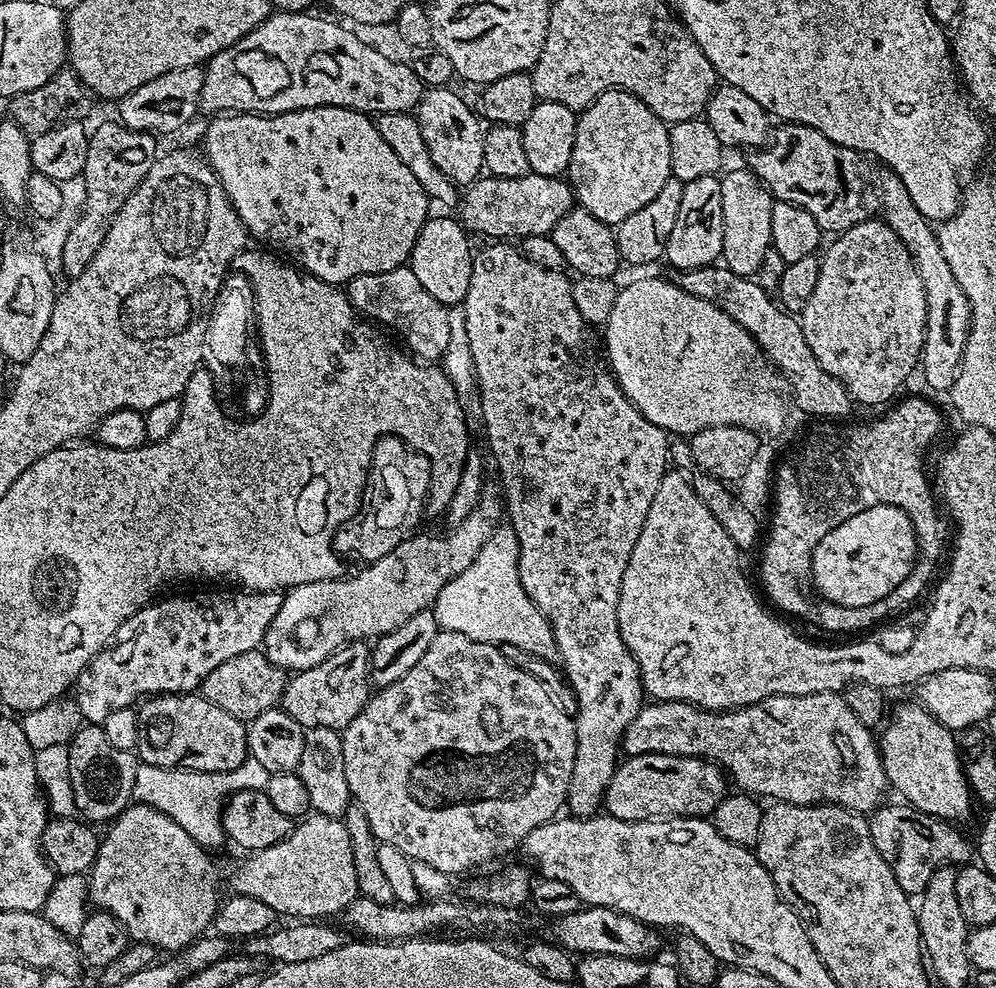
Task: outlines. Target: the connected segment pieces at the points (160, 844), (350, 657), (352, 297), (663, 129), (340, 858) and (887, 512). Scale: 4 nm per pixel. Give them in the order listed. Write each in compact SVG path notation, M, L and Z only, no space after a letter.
M133 803L125 808L115 820L111 821L109 828L112 829L108 833L103 833L100 849L96 855L96 860L91 866L90 875L87 877L89 901L99 911L108 912L114 918L118 918L118 922L128 931L129 937L133 941L155 945L156 948L168 954L179 952L187 944L192 944L197 938L205 935L212 928L212 919L216 917L216 910L222 903L222 895L220 896L220 872L216 869L215 862L208 857L211 856L209 849L204 848L198 842L194 842L194 838L190 838L190 834L186 834L186 830L182 830L182 826L178 826L176 822L166 818L166 814L154 810L149 804Z
M357 642L340 648L333 656L318 666L295 673L285 686L282 707L294 722L305 728L335 728L343 730L354 722L356 715L364 709L370 695L368 678L367 643Z
M405 266L378 274L358 274L348 281L346 291L348 301L361 317L393 328L404 339L403 347L413 357L424 362L436 362L443 357L446 342L450 342L448 308L422 287L411 268Z
M619 90L602 93L590 107L579 113L576 122L574 154L566 173L575 203L594 214L594 218L613 226L642 210L642 206L646 206L646 202L672 179L668 129L669 125L659 120L638 97Z
M309 815L293 827L285 840L244 859L248 860L241 862L231 891L266 902L281 917L332 918L328 916L343 913L357 899L350 834L343 819L335 816Z
M876 504L854 518L846 518L812 552L810 577L816 583L815 591L838 606L870 606L888 594L914 566L916 542L910 517L894 506Z

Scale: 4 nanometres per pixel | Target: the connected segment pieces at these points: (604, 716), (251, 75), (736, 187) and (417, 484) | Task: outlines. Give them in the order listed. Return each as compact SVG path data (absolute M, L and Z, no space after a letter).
M488 242L484 249L477 251L472 257L470 270L470 290L466 290L466 298L462 305L464 321L466 322L466 338L470 342L470 358L472 369L476 375L476 388L480 392L480 416L484 419L484 436L488 439L488 448L492 451L492 460L496 463L496 472L500 475L502 493L502 508L506 513L507 523L518 538L518 578L522 582L522 590L538 606L548 623L552 626L558 664L564 667L568 675L568 684L576 695L574 719L576 722L576 753L574 754L574 770L570 774L570 786L566 808L573 817L583 818L597 815L601 811L606 794L606 786L614 774L616 765L622 756L622 741L626 726L634 722L634 718L646 703L644 683L640 681L638 662L630 654L626 642L622 642L622 634L618 630L618 594L622 586L622 574L626 570L626 562L634 550L634 542L638 542L638 534L642 534L642 525L646 523L646 514L650 514L650 502L654 502L654 494L658 494L658 486L665 472L669 471L668 459L669 433L663 428L654 426L626 398L626 394L618 386L611 368L608 367L602 355L598 336L593 325L588 324L578 314L578 306L574 306L572 280L564 277L563 271L546 270L546 266L534 266L530 258L521 254L519 247L508 242Z
M273 11L260 24L238 38L229 48L206 61L204 81L200 90L200 108L208 114L279 114L298 108L338 106L369 114L381 112L412 112L419 104L426 86L410 70L407 62L400 64L384 52L359 40L343 23L335 24L324 16L308 16L307 11Z
M741 166L725 171L720 176L722 194L722 264L739 276L755 277L762 258L772 246L770 234L770 214L772 213L772 193L761 184L751 168Z
M386 436L377 440L372 450L370 476L376 479L376 485L367 489L366 499L355 517L356 524L355 520L345 524L332 540L332 547L341 557L348 559L349 556L359 562L371 562L390 554L394 546L417 531L416 523L426 512L426 482L430 478L430 466L421 452L409 448L395 436Z

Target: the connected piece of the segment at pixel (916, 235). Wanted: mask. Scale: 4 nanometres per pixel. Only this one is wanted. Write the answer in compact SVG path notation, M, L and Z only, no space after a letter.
M884 166L879 169L881 172L876 176L876 200L880 203L879 215L884 223L902 238L906 250L912 255L912 260L916 264L916 269L920 275L922 286L925 290L926 318L925 318L925 336L924 345L921 346L919 367L924 367L924 380L936 392L947 393L951 389L952 383L956 381L956 371L960 368L960 358L964 353L966 338L968 337L968 327L972 321L972 307L964 294L958 282L954 279L954 274L950 271L950 266L946 263L946 258L942 255L942 246L938 246L936 237L936 228L928 219L914 206L910 194L906 194L906 186L892 173L891 168Z

